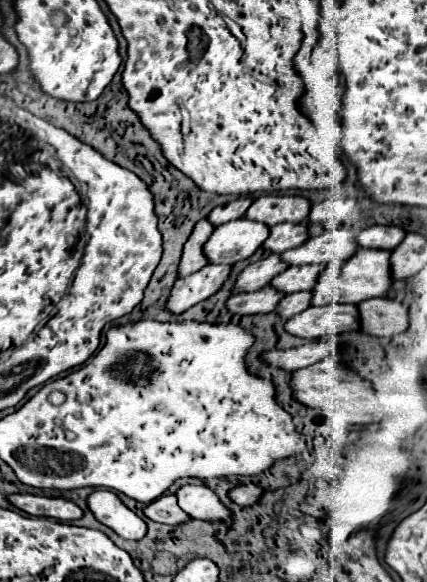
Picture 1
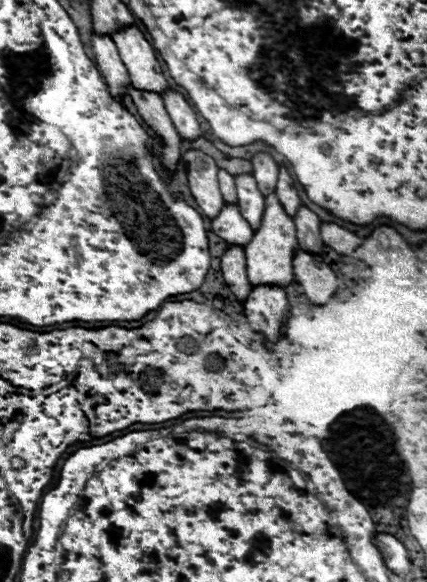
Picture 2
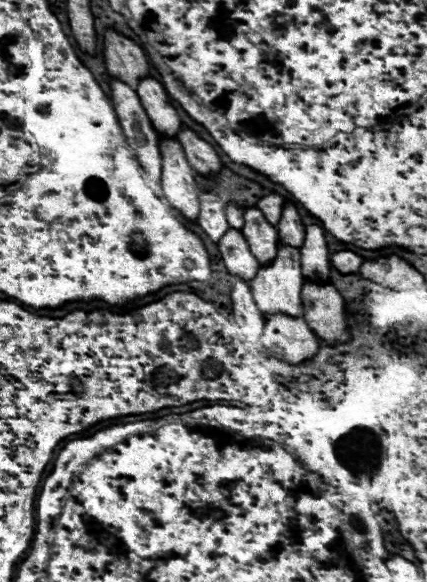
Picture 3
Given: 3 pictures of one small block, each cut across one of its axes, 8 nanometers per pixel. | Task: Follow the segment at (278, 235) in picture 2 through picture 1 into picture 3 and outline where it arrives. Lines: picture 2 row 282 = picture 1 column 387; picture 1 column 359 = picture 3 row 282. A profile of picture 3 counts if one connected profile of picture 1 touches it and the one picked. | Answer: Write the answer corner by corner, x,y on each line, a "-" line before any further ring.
278,244
278,256
270,266
262,266
258,270
258,276
250,282
252,296
256,300
256,306
264,314
286,314
286,316
302,316
302,298
300,298
300,284
304,284
302,276
302,264
300,264
300,252
292,246

